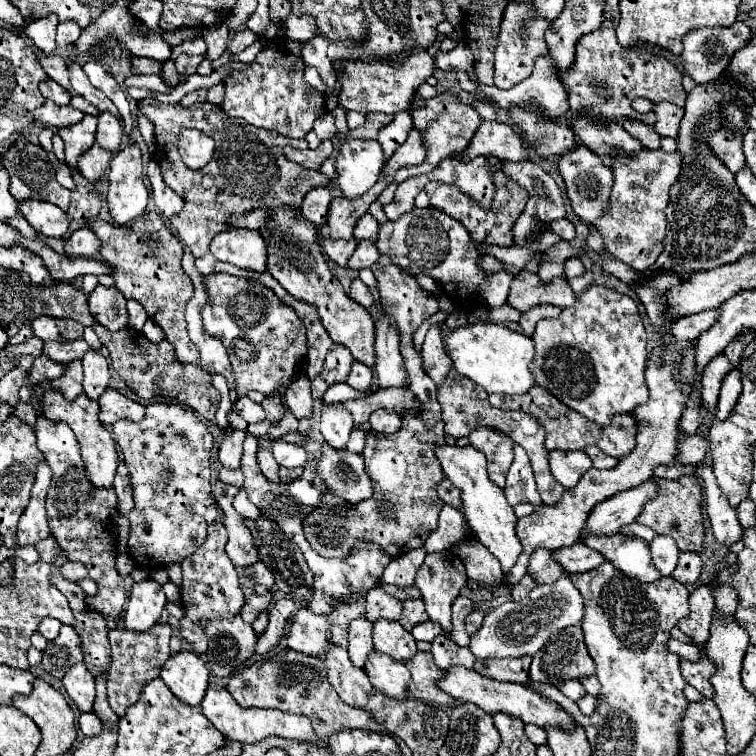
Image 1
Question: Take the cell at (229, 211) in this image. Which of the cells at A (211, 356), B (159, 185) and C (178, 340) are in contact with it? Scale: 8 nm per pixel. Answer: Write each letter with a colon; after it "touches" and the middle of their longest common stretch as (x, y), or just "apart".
A: touches (190, 252)
B: touches (170, 188)
C: touches (172, 231)

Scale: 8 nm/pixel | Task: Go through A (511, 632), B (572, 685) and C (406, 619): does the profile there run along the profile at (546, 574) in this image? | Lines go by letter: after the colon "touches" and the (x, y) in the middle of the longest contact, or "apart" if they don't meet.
A: touches (551, 582)
B: apart
C: apart

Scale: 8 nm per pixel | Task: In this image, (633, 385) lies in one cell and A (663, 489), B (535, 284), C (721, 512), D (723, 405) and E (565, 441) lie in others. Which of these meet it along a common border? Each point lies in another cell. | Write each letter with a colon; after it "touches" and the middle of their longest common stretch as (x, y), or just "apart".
A: apart
B: touches (572, 305)
C: apart
D: apart
E: touches (579, 412)

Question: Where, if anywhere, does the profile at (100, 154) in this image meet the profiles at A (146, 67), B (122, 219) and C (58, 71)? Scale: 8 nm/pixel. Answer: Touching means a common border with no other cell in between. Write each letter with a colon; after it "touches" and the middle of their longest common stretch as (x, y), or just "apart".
A: apart
B: touches (109, 164)
C: apart

